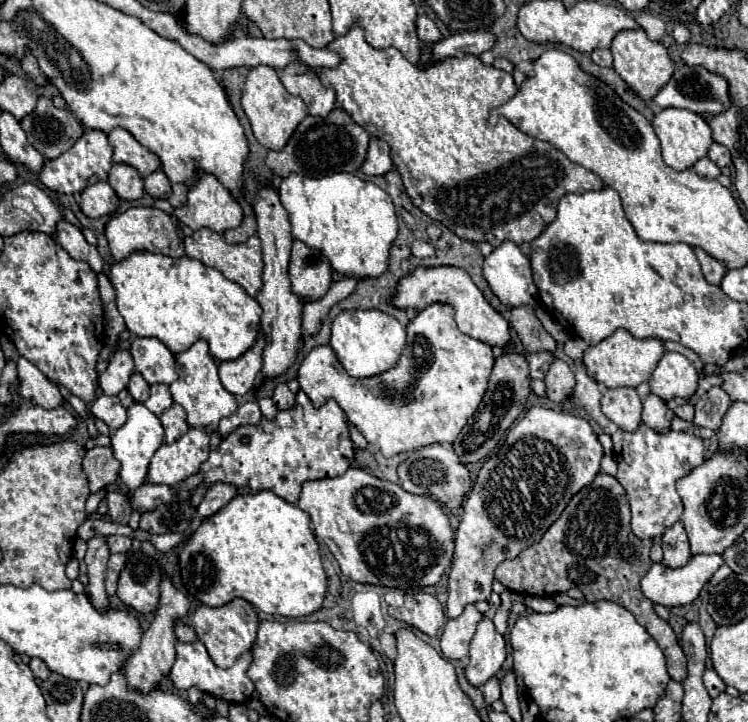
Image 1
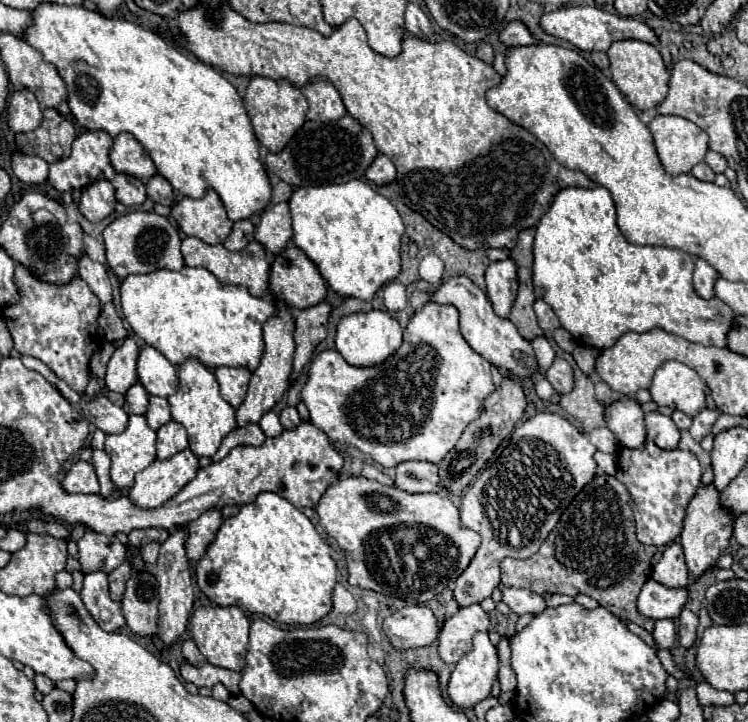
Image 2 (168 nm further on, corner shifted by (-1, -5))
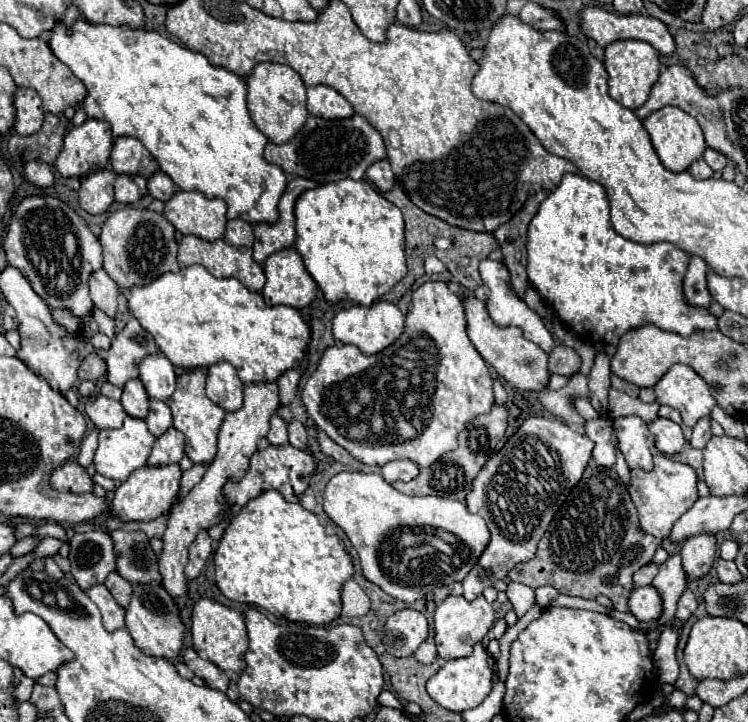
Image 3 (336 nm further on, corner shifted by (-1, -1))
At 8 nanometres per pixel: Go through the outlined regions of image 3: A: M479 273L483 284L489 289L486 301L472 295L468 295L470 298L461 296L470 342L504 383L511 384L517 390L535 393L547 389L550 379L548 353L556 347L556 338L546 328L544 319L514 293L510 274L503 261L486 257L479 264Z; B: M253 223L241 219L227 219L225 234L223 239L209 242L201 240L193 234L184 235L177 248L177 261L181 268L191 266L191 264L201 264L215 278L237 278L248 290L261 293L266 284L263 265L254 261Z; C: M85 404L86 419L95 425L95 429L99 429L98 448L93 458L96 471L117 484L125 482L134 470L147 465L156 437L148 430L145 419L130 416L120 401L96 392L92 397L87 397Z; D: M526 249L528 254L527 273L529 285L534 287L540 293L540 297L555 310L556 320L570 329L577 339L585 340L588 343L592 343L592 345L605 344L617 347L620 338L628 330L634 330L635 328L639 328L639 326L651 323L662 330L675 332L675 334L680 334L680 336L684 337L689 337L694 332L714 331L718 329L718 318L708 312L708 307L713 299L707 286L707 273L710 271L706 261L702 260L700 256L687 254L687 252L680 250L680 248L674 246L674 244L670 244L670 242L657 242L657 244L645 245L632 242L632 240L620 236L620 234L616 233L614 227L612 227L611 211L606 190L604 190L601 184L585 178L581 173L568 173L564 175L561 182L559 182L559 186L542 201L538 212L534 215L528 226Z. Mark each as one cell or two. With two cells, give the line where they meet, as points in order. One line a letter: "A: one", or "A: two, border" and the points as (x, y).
A: two, border (485, 301), (489, 317), (497, 325), (516, 325), (524, 336), (539, 345), (547, 353)
B: two, border (222, 239), (233, 246), (252, 247)
C: two, border (129, 415), (120, 426), (99, 430)
D: two, border (691, 255), (682, 279), (682, 293), (691, 304), (703, 306), (707, 309)

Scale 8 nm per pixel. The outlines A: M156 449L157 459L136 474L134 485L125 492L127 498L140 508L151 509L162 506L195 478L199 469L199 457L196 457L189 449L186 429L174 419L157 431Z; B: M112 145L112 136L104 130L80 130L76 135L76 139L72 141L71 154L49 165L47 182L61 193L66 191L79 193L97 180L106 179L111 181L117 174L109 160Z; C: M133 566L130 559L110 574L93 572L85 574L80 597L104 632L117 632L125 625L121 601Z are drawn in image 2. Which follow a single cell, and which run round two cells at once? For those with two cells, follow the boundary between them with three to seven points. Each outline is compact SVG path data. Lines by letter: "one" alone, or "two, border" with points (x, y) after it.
A: two, border (188, 448), (186, 447), (164, 459), (157, 459)
B: one
C: two, border (107, 575), (109, 595), (120, 603)

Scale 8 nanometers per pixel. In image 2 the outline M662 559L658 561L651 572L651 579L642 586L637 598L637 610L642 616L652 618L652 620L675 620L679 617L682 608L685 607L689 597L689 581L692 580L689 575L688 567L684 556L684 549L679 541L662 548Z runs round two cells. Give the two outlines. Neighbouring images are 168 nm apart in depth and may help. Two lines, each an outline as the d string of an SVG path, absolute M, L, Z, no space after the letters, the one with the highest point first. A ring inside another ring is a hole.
M677 540L662 548L662 553L662 559L653 566L651 579L666 588L688 588L692 577L686 567L682 545Z
M653 579L642 586L637 598L637 610L652 620L675 620L688 601L688 588L666 588Z

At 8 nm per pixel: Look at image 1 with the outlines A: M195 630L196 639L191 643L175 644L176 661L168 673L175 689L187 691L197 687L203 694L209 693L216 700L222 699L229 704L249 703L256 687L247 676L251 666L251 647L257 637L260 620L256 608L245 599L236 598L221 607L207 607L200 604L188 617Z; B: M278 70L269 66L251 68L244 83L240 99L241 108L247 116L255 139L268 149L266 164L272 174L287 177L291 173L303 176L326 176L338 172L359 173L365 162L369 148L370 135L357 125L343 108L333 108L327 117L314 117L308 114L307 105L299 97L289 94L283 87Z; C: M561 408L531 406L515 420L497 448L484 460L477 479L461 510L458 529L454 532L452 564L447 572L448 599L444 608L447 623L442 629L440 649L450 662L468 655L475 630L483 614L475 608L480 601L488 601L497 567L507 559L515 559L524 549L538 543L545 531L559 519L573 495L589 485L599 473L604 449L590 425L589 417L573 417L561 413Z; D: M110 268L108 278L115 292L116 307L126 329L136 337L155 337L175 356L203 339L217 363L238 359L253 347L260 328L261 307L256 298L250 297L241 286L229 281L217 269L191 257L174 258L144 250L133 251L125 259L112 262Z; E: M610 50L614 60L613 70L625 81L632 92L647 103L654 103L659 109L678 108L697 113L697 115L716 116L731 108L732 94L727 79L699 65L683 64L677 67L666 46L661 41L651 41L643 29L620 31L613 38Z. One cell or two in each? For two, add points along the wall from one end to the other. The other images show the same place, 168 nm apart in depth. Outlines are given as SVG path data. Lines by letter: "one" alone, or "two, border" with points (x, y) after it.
A: two, border (196, 639), (202, 642), (208, 656), (221, 667), (231, 666), (244, 652), (250, 650)
B: two, border (308, 114), (297, 125), (297, 128), (281, 148), (268, 150)
C: two, border (474, 604), (467, 604), (455, 618), (447, 619)
D: one
E: two, border (677, 67), (664, 85), (649, 102)

